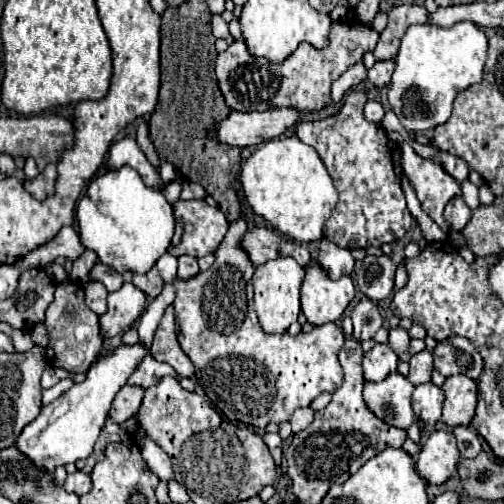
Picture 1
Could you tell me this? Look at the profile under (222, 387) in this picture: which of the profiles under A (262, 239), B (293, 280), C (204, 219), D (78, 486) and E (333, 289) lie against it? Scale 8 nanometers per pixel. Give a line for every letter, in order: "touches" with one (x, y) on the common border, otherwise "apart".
A: touches (244, 249)
B: touches (256, 313)
C: touches (222, 239)
D: apart
E: touches (326, 323)

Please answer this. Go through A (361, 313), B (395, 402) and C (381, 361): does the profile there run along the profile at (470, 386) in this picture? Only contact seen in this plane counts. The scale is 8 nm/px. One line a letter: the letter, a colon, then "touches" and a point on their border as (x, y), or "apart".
A: apart
B: apart
C: apart

